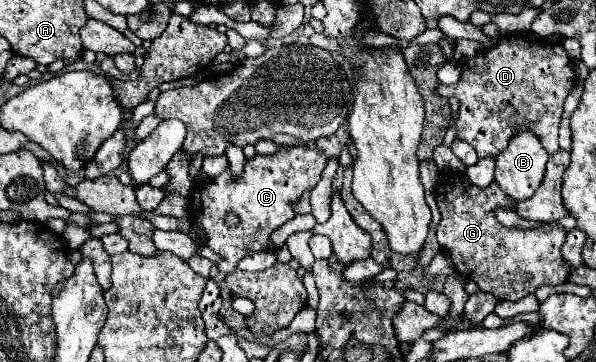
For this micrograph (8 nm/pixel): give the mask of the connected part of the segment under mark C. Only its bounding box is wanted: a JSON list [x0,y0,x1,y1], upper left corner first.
[190,146,326,274]

